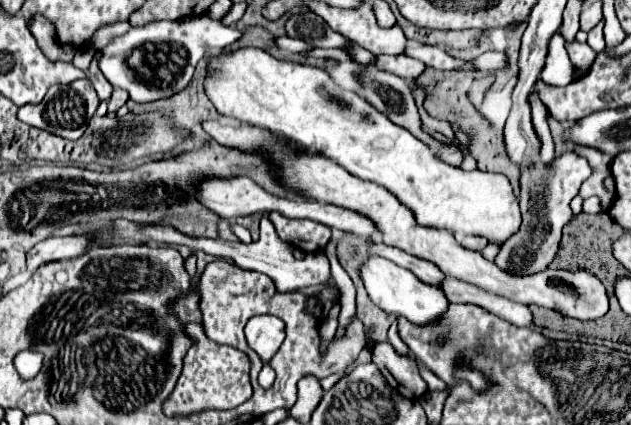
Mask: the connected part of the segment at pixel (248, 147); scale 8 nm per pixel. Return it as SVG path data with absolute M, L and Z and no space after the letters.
M202 121L202 129L220 145L238 149L244 153L260 153L268 165L272 167L272 177L288 191L294 191L296 195L310 199L310 201L320 201L320 203L332 203L338 207L346 207L352 211L358 211L362 215L368 215L378 229L382 231L382 241L386 245L398 247L410 255L416 255L420 259L428 259L434 263L446 277L456 277L464 283L476 285L488 293L506 297L510 301L522 303L522 305L540 305L554 309L566 317L580 319L580 321L590 321L590 319L600 319L608 313L608 295L600 279L588 271L576 269L576 271L554 271L546 269L534 275L510 275L502 271L494 261L488 261L482 257L482 253L472 251L462 247L452 233L444 229L434 229L434 227L424 227L416 223L414 213L404 207L388 189L382 185L376 185L372 181L364 181L348 173L344 167L338 163L316 155L308 153L306 149L290 143L282 135L276 135L268 129L260 127L250 127L250 125L230 125L222 121Z

